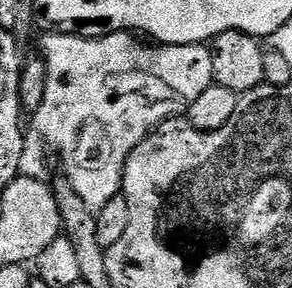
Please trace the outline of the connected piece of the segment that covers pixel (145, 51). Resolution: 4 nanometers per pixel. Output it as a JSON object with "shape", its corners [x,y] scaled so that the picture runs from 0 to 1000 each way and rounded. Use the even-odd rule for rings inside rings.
{"shape":[[[428,108],[349,122],[339,135],[291,135],[281,122],[205,122],[195,115],[158,115],[147,125],[137,188],[147,212],[158,215],[151,351],[137,365],[137,378],[113,389],[110,413],[120,413],[123,455],[147,490],[199,531],[223,601],[216,601],[223,628],[243,642],[267,684],[288,698],[288,712],[312,736],[332,740],[363,701],[411,677],[418,660],[418,594],[432,580],[432,563],[452,531],[452,517],[466,517],[466,503],[479,503],[479,490],[493,490],[493,476],[510,469],[531,441],[548,438],[565,413],[589,413],[634,392],[658,365],[658,351],[671,351],[671,337],[685,337],[685,323],[699,323],[699,309],[726,299],[733,288],[733,271],[726,267],[726,184],[716,160],[685,149],[517,156],[510,146],[490,142],[483,132]]]}

